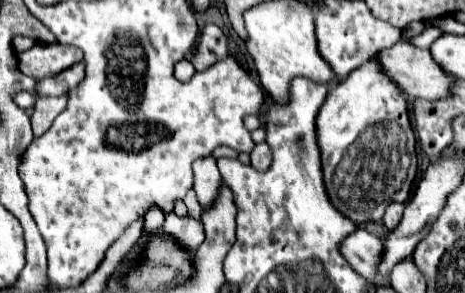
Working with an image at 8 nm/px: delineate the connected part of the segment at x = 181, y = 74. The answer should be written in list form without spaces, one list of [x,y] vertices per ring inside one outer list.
[[[184,59],[184,61],[180,61],[176,65],[176,79],[178,81],[190,81],[194,73],[196,73],[196,69],[194,69],[194,65],[188,59]]]

